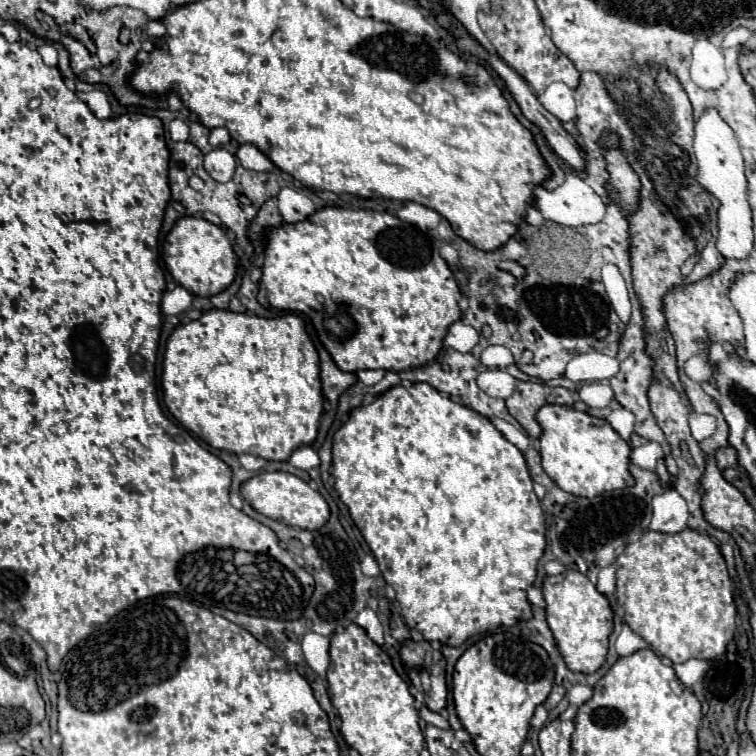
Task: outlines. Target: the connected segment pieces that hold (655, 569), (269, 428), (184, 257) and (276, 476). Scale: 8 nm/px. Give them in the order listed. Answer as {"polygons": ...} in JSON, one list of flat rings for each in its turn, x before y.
{"polygons":[[[685,529,675,535,645,531,639,541,625,547,625,551,615,561,616,599,625,609,625,623,643,637,655,653,671,659,673,663,683,663,687,659,713,659,725,653,727,643,735,633,735,599,731,589,729,571,717,543,709,535,699,535,693,529]],[[209,309,197,321,189,321,187,325,175,327,175,331,169,335,167,347,165,347,161,387,163,387,163,401,165,401,167,409,171,411,171,415,183,427,187,427,191,433,195,433,199,439,203,439,205,443,209,443,215,449,223,449,223,451,237,453,237,455,251,453,251,455,263,457,267,461,287,461,289,455,297,447,311,445,315,441,321,411,323,411,323,401,325,401,323,391,321,391,321,381,319,381,319,355,305,331,305,323,293,313,275,317,275,319,265,319,265,317,257,317,253,313,233,313,233,311,225,311,225,309]],[[181,217,163,245,163,261,171,277,197,297,211,297,227,289,235,277,235,253,227,233,203,217]],[[261,471,255,477,251,477,247,483,241,485,241,497,261,515,267,515,289,527,315,531,315,529,323,527,329,519,329,505,325,503,321,493,311,489,303,479,299,479,291,473]]]}

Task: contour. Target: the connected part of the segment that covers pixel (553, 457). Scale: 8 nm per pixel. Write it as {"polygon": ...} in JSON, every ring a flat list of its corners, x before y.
{"polygon":[[545,405,535,419,541,427,541,465,563,491,581,497,595,497,635,483,627,469,631,447,605,419,561,405]]}

